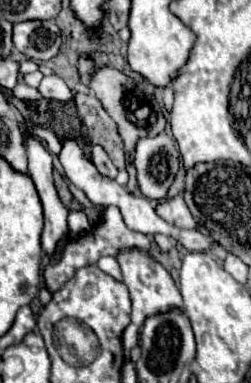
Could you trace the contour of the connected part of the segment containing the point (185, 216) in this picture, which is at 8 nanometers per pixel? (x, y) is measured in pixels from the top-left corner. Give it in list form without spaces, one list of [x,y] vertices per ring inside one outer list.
[[[180,194],[176,198],[164,200],[156,210],[158,210],[158,216],[164,218],[172,226],[190,228],[190,230],[200,228],[200,224],[192,218],[192,214],[190,214],[190,210],[188,210],[188,206],[186,206],[186,202],[184,202],[184,198]]]

